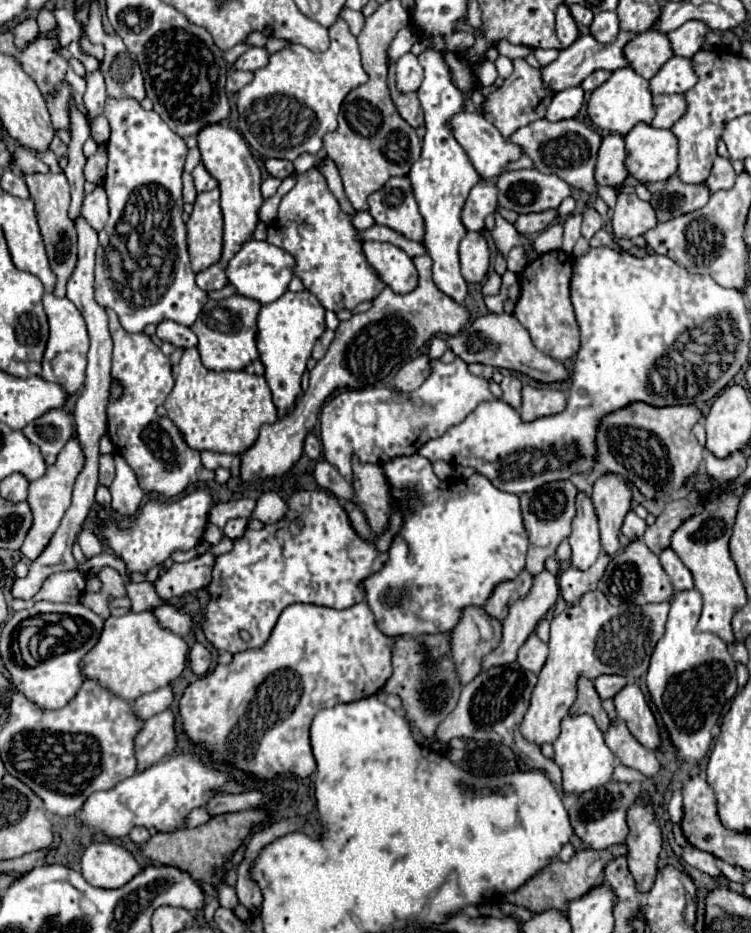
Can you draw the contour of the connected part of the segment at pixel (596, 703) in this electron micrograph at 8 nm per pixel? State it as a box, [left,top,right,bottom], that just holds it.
[569,676,609,732]

